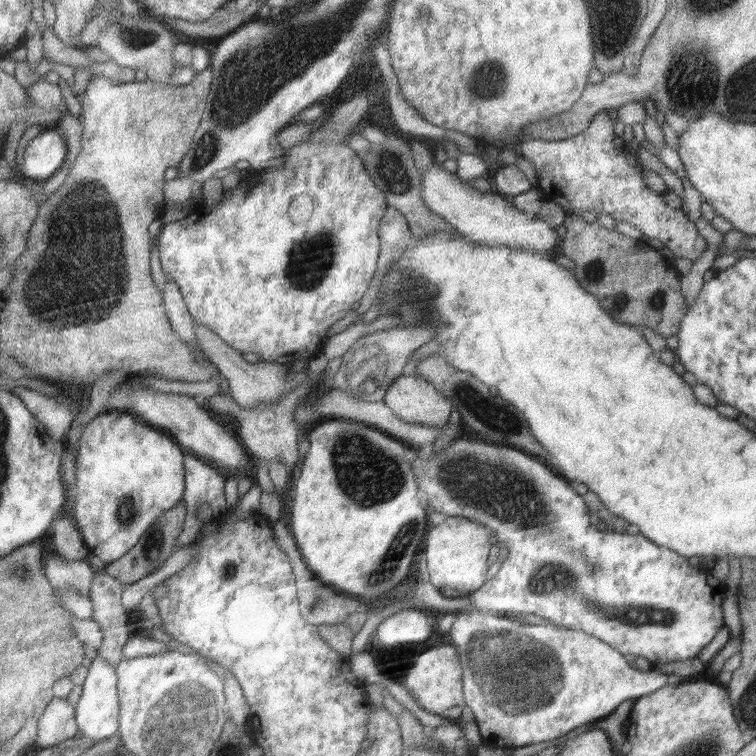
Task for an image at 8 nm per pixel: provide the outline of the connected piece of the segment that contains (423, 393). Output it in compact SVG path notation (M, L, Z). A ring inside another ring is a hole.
M415 373L398 378L385 401L399 418L426 426L446 426L455 408L445 393Z

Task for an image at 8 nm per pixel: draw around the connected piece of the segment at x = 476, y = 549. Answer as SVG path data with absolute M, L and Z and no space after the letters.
M448 518L440 524L431 527L426 536L424 554L429 568L430 581L440 593L450 598L466 596L468 592L478 590L488 576L488 556L490 548L495 543L492 532L488 527L478 524L478 521L466 520L466 518Z

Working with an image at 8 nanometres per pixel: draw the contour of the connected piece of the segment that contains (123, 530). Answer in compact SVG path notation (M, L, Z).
M122 411L104 414L86 428L78 452L78 485L68 486L68 500L96 556L106 564L124 558L162 514L185 500L187 453L174 436Z

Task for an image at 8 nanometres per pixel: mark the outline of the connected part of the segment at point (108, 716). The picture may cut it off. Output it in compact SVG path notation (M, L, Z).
M101 654L93 659L85 681L85 691L82 700L78 703L78 724L86 736L98 741L112 738L121 731L122 698L120 678L117 666L110 664Z

